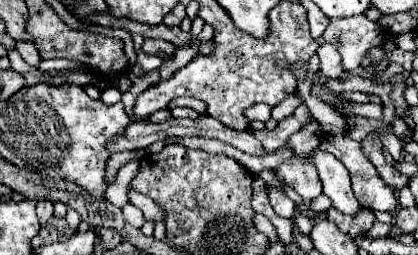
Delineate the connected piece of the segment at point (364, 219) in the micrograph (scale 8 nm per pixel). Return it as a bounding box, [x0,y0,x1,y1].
[327,208,375,238]

